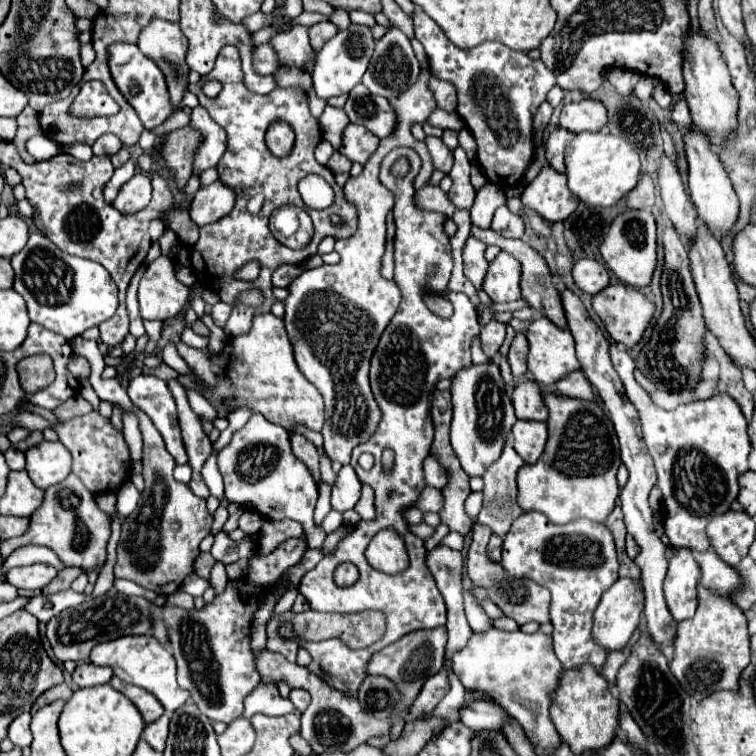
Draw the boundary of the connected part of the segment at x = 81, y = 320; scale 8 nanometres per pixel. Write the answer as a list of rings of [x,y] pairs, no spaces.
[[[30,234],[28,244],[14,254],[10,264],[16,274],[14,290],[26,300],[30,320],[62,334],[68,340],[80,336],[90,326],[98,326],[100,322],[112,318],[118,308],[118,288],[102,264],[66,256],[42,234]]]

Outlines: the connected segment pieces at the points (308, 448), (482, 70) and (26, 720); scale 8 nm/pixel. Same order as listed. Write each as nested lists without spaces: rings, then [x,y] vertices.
[[[292,434],[290,440],[292,440],[292,450],[294,450],[294,454],[296,454],[304,464],[306,464],[316,484],[319,485],[321,481],[319,465],[320,455],[319,452],[316,452],[314,444],[312,444],[310,440],[306,440],[304,436],[300,436],[300,434]]]
[[[416,8],[412,20],[414,36],[422,42],[430,60],[432,76],[456,86],[456,112],[476,138],[478,164],[484,168],[488,180],[502,186],[516,186],[530,166],[534,154],[532,134],[528,128],[532,128],[534,112],[546,100],[548,90],[556,84],[554,74],[550,74],[542,60],[532,60],[528,54],[510,50],[500,42],[484,42],[470,50],[462,50],[446,38],[442,28],[438,28],[438,24],[434,24],[432,18],[422,12],[422,8]]]
[[[29,712],[23,713],[22,716],[18,716],[10,728],[8,728],[8,738],[16,744],[16,746],[30,746],[32,744],[32,732],[30,732],[30,716]]]

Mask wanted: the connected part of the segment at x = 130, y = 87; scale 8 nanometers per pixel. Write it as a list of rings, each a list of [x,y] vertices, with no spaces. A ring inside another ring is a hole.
[[[112,44],[108,64],[110,64],[110,72],[112,72],[116,86],[120,88],[120,92],[124,94],[128,104],[134,106],[144,128],[154,130],[172,114],[172,104],[168,98],[168,88],[166,88],[164,76],[160,72],[160,68],[148,56],[144,56],[138,50],[138,46],[134,46],[134,44]]]

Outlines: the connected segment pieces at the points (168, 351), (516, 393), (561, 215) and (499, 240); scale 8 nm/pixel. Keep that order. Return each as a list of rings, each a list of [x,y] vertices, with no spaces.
[[[174,344],[164,346],[164,350],[162,350],[162,362],[166,362],[166,364],[168,364],[170,368],[174,368],[178,374],[192,374],[190,366],[186,366],[186,362],[178,356]]]
[[[532,378],[520,380],[512,392],[515,415],[520,420],[548,420],[548,408],[544,406],[540,386]]]
[[[544,166],[540,174],[524,188],[522,202],[544,220],[560,222],[578,208],[580,200],[568,190],[564,174],[556,172],[552,166]]]
[[[494,232],[494,236],[474,236],[474,238],[482,240],[484,244],[494,244],[494,246],[498,246],[500,250],[512,254],[512,256],[522,264],[522,282],[520,282],[522,298],[524,298],[532,308],[536,308],[536,310],[542,312],[546,318],[550,318],[558,328],[566,328],[566,316],[564,316],[562,296],[560,296],[560,292],[556,290],[556,286],[554,286],[554,282],[552,282],[552,272],[550,272],[546,260],[544,260],[532,246],[528,246],[528,244],[522,242],[522,240],[504,238],[504,236],[500,236],[498,232]]]

